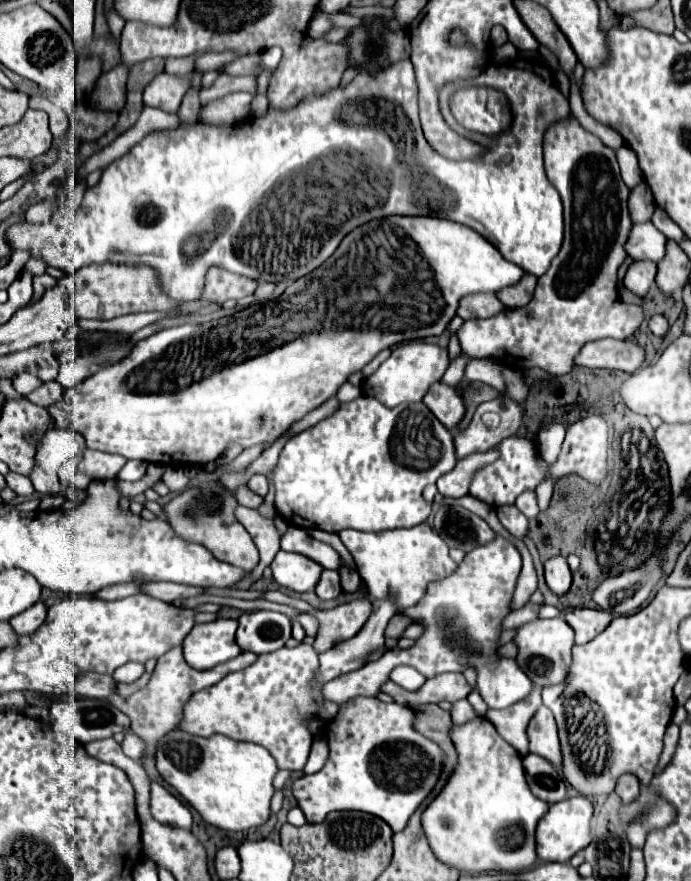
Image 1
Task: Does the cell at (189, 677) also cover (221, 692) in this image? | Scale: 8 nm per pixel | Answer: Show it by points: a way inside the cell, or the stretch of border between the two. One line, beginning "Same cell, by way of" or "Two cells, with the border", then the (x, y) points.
Two cells, with the border (172, 730), (181, 721), (184, 705), (195, 692), (200, 692), (205, 688), (214, 686), (225, 678), (227, 674), (248, 668), (257, 661), (258, 655)

